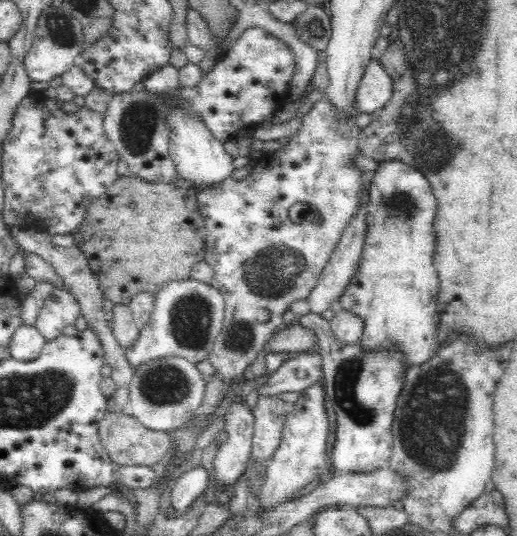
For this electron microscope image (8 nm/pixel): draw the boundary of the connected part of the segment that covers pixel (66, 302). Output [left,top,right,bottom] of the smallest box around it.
[34,289,80,342]

